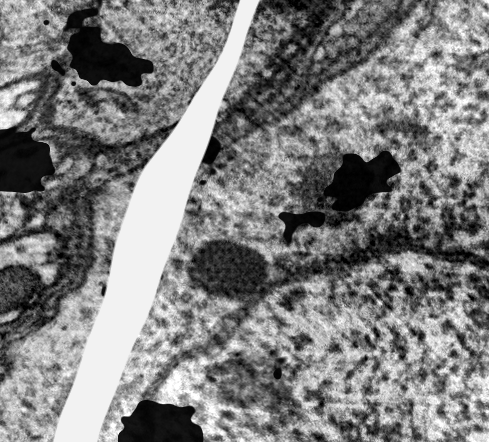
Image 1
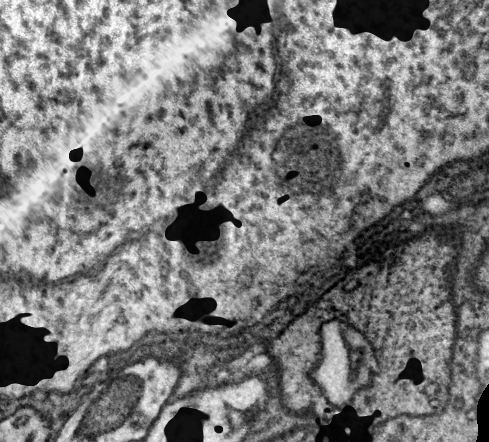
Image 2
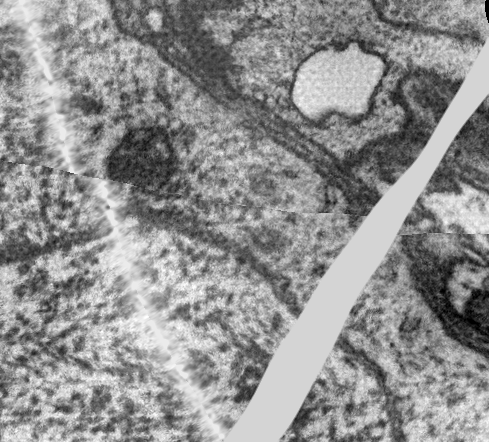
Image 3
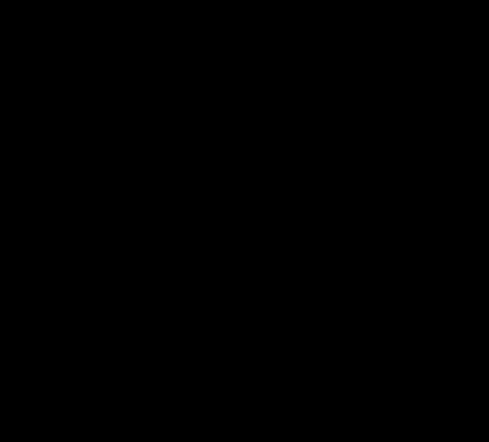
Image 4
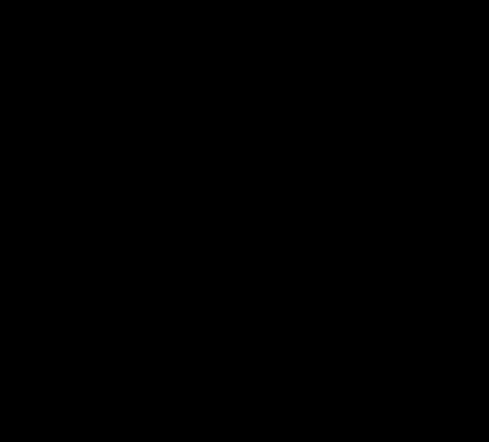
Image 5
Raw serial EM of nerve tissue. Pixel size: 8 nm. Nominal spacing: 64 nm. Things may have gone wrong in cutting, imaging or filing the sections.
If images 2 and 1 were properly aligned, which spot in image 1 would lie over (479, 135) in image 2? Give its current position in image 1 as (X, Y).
(403, 30)

